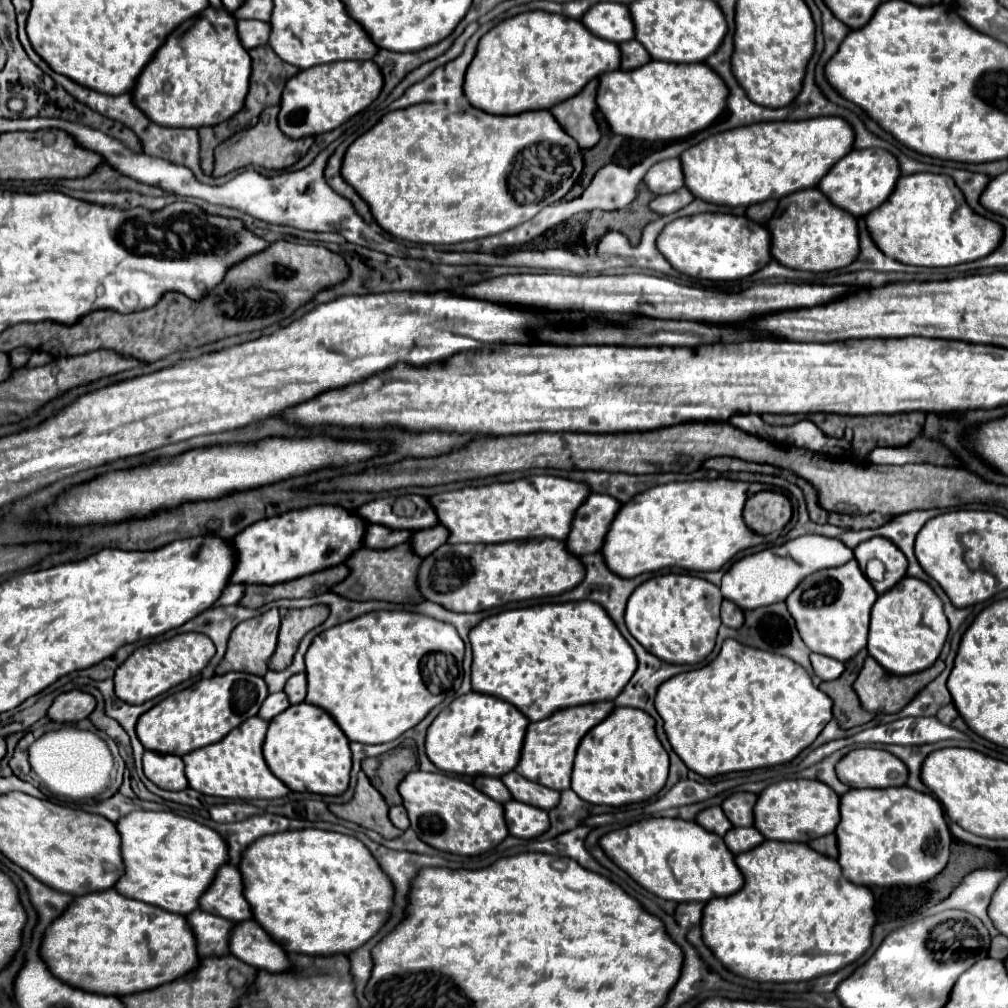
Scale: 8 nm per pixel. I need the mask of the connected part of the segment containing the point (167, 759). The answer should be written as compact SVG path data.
M154 751L144 753L144 775L166 791L182 791L188 787L188 779L184 775L184 763L178 755L160 755Z

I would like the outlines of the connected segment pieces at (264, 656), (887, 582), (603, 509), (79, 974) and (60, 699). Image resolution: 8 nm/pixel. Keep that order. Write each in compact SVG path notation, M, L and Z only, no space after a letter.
M270 609L258 617L252 617L248 621L242 621L240 625L236 625L236 629L232 631L230 641L228 641L228 651L226 651L224 659L220 661L220 665L216 667L216 675L224 675L230 671L244 671L244 673L264 677L268 671L268 659L272 657L272 653L276 649L278 629L280 629L278 609Z
M872 537L872 539L864 541L864 543L860 543L854 549L854 559L858 561L860 569L866 567L868 559L878 559L878 561L882 561L886 565L884 581L872 583L872 587L876 589L878 595L892 589L906 575L906 567L908 567L908 561L906 561L904 553L892 541L888 541L884 537Z
M592 493L576 511L570 535L566 537L568 551L576 557L598 553L600 545L604 543L606 529L610 527L618 509L620 503L614 497Z
M116 889L96 891L92 895L76 897L72 907L64 911L64 917L56 919L48 929L42 943L42 957L48 963L50 971L62 979L64 983L104 995L132 995L134 991L156 989L168 981L176 981L176 977L184 977L184 973L192 973L200 963L196 953L196 943L192 941L192 933L188 933L188 919L178 913L168 913L160 907L152 907L148 903L128 899L120 895Z
M68 691L54 699L48 717L60 723L76 723L86 719L96 707L96 699L84 691Z

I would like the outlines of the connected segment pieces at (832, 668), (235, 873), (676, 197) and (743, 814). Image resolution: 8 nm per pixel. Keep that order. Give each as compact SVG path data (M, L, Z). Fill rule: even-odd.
M812 653L812 655L810 655L810 661L812 661L812 667L814 667L814 673L816 673L822 681L838 679L838 677L844 673L844 663L836 661L836 659L830 659L830 657L826 657L826 655L816 655L816 653Z
M220 867L214 883L204 893L204 897L200 897L200 909L216 913L218 917L230 919L234 923L252 919L252 909L244 897L244 883L238 867Z
M682 187L680 191L674 191L670 195L658 195L652 203L650 203L650 209L656 211L658 215L668 215L668 213L674 213L678 209L682 209L684 205L692 203L696 197L686 189Z
M734 793L722 803L722 809L734 827L752 827L756 801L758 795L754 793Z

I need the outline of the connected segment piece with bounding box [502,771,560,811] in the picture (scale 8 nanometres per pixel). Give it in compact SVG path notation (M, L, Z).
M510 771L502 777L504 785L510 789L512 797L516 801L524 801L528 805L540 807L544 811L550 811L552 807L556 807L556 803L560 801L560 793L548 787L542 787L538 783L532 783L528 779L524 779L522 775L518 775L516 771Z

